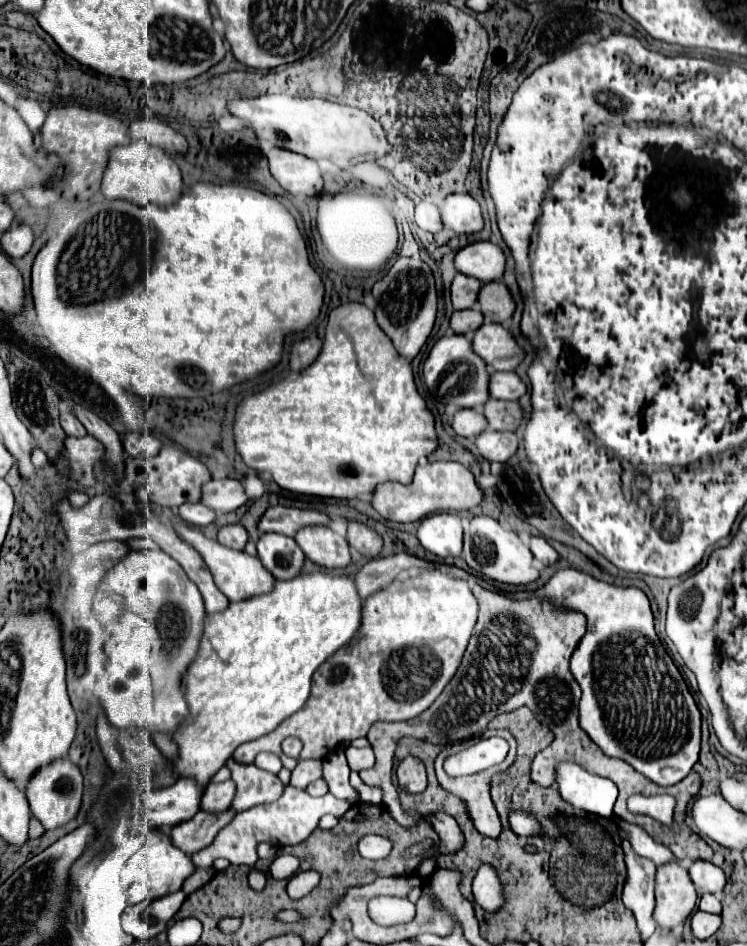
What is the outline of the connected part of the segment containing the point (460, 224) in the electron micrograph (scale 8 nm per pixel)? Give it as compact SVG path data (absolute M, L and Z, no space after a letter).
M468 193L446 197L442 205L442 221L456 233L476 233L484 227L480 205Z

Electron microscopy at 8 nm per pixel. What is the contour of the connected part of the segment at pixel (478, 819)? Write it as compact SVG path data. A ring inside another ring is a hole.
M509 731L508 741L510 749L507 757L499 766L499 770L491 771L485 777L448 777L448 775L446 775L446 771L444 771L442 763L444 763L444 759L446 759L448 755L452 755L452 753L456 751L456 749L454 749L454 745L450 745L450 747L444 747L444 749L440 751L440 755L436 757L436 776L438 781L440 781L440 785L442 785L442 787L444 787L448 793L454 793L456 797L460 797L460 799L464 801L464 805L466 805L466 811L468 811L468 817L472 819L474 827L476 827L476 829L478 829L482 835L486 835L486 837L498 837L498 835L500 835L500 831L502 831L499 815L491 800L490 783L495 774L506 771L508 767L510 767L510 765L512 765L515 761L517 755L517 742Z

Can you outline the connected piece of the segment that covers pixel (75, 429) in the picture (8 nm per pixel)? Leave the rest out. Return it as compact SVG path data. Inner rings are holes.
M62 411L62 413L60 413L60 425L62 425L62 429L66 431L66 435L72 435L72 437L84 437L84 435L86 435L84 425L82 425L82 423L76 419L76 415L70 413L70 411Z

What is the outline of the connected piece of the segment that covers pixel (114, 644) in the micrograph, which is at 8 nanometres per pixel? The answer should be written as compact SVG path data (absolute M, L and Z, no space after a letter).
M150 549L132 551L122 561L118 561L106 573L104 581L98 585L98 591L96 591L96 597L94 597L94 611L96 611L96 617L110 631L110 637L108 637L108 661L106 661L106 667L104 667L104 675L94 685L94 695L98 697L100 707L104 709L104 713L108 715L108 719L112 719L112 725L116 725L120 729L126 729L130 725L134 725L134 727L146 727L150 733L154 733L154 731L164 731L164 733L176 731L176 727L188 715L188 705L184 703L184 695L182 695L182 675L186 671L186 665L196 655L196 647L198 647L198 641L200 641L200 635L202 635L202 621L204 621L204 615L206 615L204 605L202 605L202 595L200 595L198 587L188 579L188 575L180 567L180 563L174 561L168 553L164 553L164 551L150 551Z

